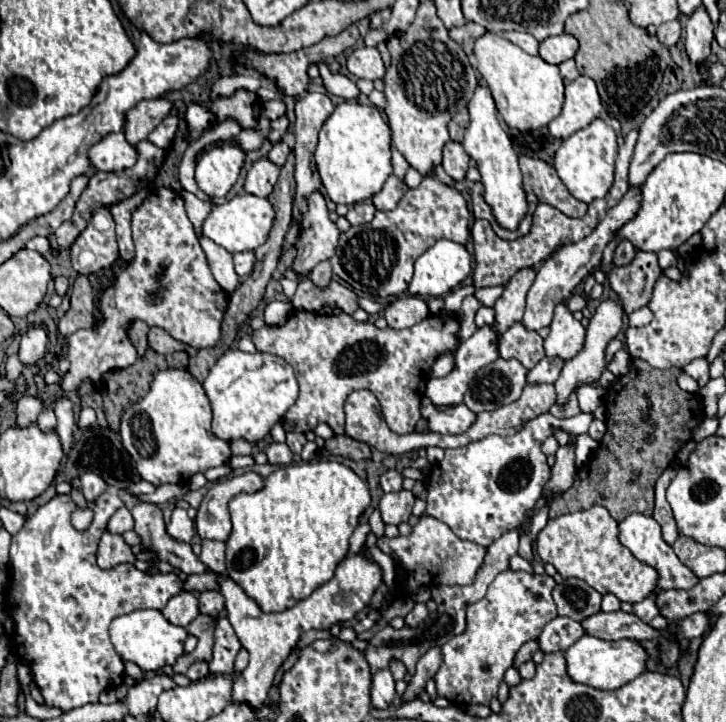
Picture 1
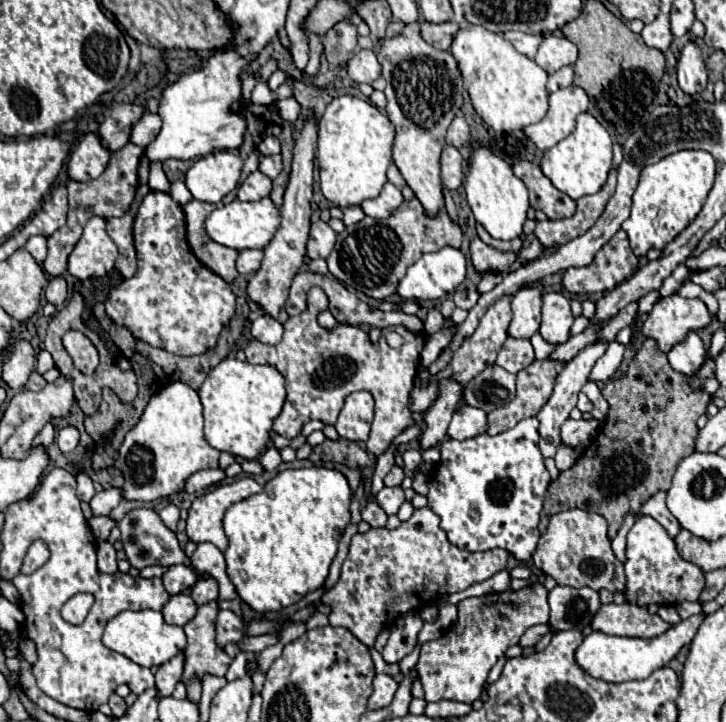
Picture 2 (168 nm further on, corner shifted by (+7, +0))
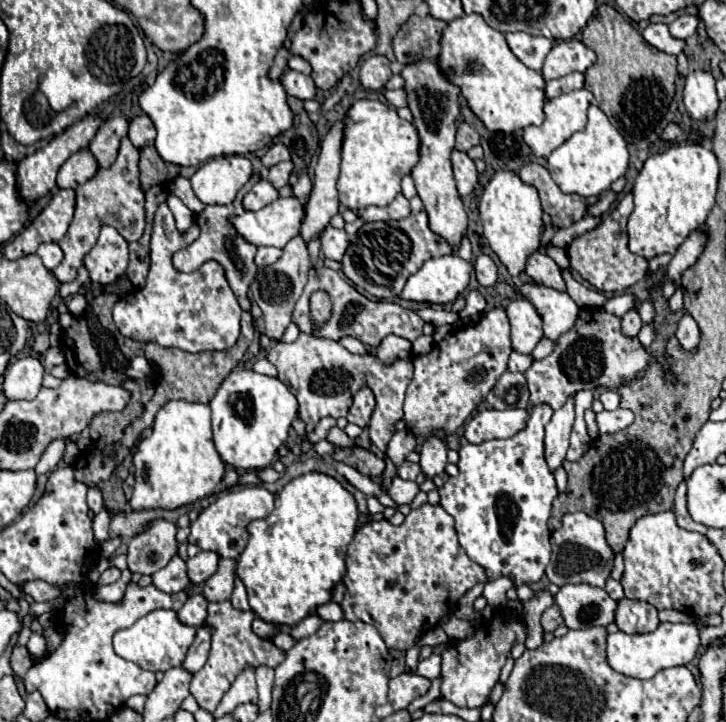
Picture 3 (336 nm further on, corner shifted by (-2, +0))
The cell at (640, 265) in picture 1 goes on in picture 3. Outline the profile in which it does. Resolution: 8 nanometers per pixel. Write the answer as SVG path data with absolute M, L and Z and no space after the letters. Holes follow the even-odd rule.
M630 309L624 317L622 317L622 335L626 337L636 337L640 331L640 315L636 309Z

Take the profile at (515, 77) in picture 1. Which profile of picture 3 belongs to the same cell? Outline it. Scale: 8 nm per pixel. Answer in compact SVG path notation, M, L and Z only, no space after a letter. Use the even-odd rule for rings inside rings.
M476 13L458 17L448 23L442 37L442 53L438 57L440 71L460 85L474 115L490 129L512 133L528 125L542 125L546 103L546 81L542 73L528 69L508 47L506 37L486 25Z

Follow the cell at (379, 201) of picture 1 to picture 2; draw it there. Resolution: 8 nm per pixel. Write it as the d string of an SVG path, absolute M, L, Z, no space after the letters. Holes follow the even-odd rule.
M387 183L387 185L383 187L381 195L375 197L375 199L363 201L363 203L361 203L361 209L363 209L365 215L379 219L379 217L389 217L391 213L395 213L395 209L397 209L401 203L403 203L401 191L399 191L395 185Z

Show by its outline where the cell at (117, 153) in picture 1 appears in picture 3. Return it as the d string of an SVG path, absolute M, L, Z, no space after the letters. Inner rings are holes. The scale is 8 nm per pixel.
M80 149L78 153L74 153L58 171L58 179L56 185L60 189L74 189L80 183L90 181L96 173L98 173L98 161L94 159L94 155L90 153L90 149Z

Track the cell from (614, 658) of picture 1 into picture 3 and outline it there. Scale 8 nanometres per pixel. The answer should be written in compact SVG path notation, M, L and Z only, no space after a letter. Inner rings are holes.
M660 623L656 631L644 635L628 635L622 631L610 633L606 641L606 659L608 665L622 675L634 679L652 679L662 669L688 665L698 649L700 649L700 629L694 623Z

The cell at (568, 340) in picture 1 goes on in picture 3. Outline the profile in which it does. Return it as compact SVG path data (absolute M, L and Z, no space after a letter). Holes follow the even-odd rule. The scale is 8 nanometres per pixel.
M522 285L518 291L540 311L548 339L558 339L568 333L582 313L582 307L578 307L566 291L544 285Z

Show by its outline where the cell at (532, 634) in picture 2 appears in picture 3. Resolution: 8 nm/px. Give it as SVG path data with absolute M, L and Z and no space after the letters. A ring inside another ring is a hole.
M556 605L548 607L544 613L542 613L542 629L544 633L552 633L558 625L562 625L562 617L560 617L560 611L556 609Z

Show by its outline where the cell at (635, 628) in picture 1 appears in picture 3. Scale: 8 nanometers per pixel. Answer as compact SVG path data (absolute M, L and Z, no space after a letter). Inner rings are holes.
M620 599L616 607L616 625L624 633L652 633L660 625L658 611L644 601Z

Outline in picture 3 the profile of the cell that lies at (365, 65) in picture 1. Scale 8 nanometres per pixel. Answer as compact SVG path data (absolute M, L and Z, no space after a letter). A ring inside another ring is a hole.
M372 55L368 57L360 67L360 81L364 89L382 91L386 81L390 79L390 61L384 55Z

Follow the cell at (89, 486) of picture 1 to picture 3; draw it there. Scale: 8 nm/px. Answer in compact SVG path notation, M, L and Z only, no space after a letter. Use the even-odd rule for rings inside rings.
M90 487L88 489L88 507L98 513L102 507L104 507L104 501L102 501L102 493L98 487Z

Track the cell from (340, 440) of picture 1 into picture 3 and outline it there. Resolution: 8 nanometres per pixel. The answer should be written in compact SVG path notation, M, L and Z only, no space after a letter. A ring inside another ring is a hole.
M344 447L344 449L338 449L334 455L332 455L336 461L342 461L354 469L358 469L362 475L368 475L368 477L376 477L384 471L384 461L378 459L372 451L368 449L362 449L362 447Z

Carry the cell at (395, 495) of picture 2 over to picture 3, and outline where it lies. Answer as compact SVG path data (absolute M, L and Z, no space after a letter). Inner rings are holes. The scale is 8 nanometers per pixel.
M394 477L394 479L392 479L392 485L390 485L390 489L388 489L388 495L394 499L396 505L404 505L404 503L410 505L418 491L420 491L420 489L418 489L418 485L416 485L414 481L404 481L404 479L400 479L400 477Z

